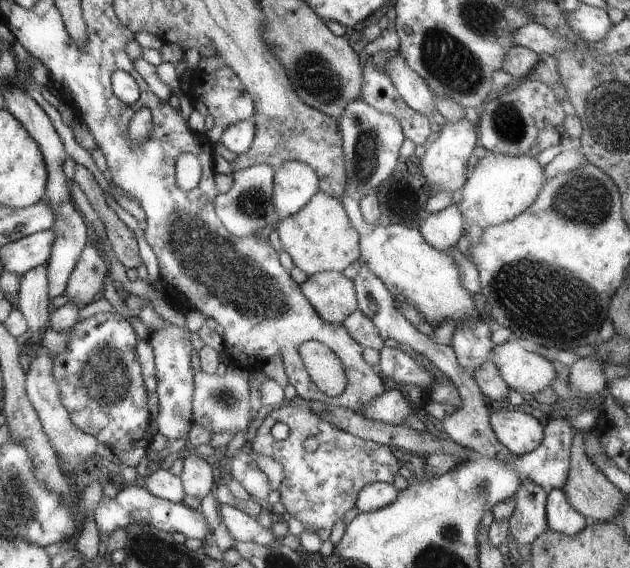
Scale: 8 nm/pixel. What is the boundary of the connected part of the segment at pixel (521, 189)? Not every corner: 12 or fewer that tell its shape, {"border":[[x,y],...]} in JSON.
{"border":[[491,153],[457,205],[482,227],[514,219],[546,185],[536,155]]}

